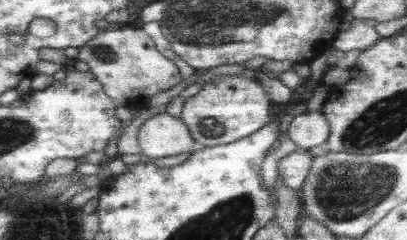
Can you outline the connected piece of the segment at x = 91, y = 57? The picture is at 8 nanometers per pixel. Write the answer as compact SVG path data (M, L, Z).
M125 25L117 30L101 31L78 49L76 60L83 60L89 65L89 71L103 85L105 94L116 107L146 107L149 98L182 81L175 62L156 49L153 39L142 28Z

